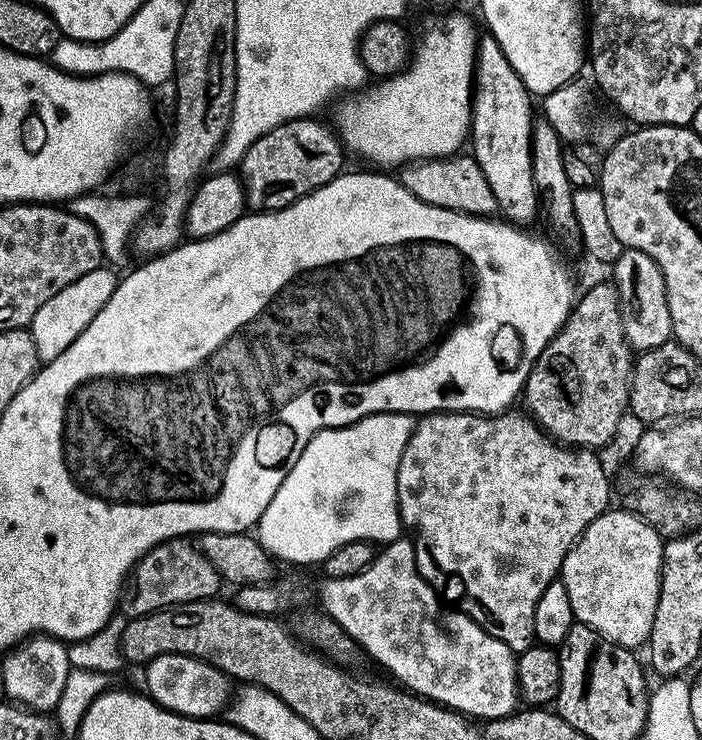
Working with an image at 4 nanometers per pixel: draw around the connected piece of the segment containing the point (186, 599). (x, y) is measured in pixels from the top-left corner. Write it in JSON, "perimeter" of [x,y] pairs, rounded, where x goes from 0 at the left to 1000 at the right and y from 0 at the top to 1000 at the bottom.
{"perimeter":[[[272,728],[234,730],[188,764],[188,772],[171,796],[168,822],[184,835],[214,831],[246,818],[301,811],[309,804],[313,792],[316,782],[311,770]]]}

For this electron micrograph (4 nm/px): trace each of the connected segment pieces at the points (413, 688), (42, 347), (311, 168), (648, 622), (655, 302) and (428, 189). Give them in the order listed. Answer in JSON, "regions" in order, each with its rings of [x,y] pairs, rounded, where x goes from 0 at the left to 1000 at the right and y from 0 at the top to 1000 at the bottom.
{"regions":[[[[571,727],[558,731],[557,735],[543,739],[533,755],[527,759],[527,765],[521,765],[521,770],[516,770],[510,776],[504,776],[504,781],[476,781],[474,784],[463,782],[462,791],[456,795],[456,811],[460,826],[472,832],[476,841],[481,841],[481,846],[487,846],[487,851],[493,851],[496,861],[511,870],[520,882],[524,881],[560,914],[560,920],[568,922],[580,934],[605,942],[618,951],[625,951],[635,957],[642,957],[645,962],[654,962],[667,970],[677,970],[684,976],[698,973],[715,973],[721,968],[728,968],[736,961],[738,953],[742,950],[741,922],[736,918],[736,882],[726,878],[726,873],[721,873],[721,868],[715,868],[709,862],[704,862],[687,846],[681,846],[681,841],[675,841],[671,834],[661,830],[655,824],[647,827],[631,827],[627,823],[628,807],[623,804],[620,796],[604,784],[601,776],[593,768],[591,757],[591,734],[585,728]]],[[[144,359],[128,365],[128,370],[117,370],[111,381],[100,381],[94,392],[83,392],[83,397],[60,412],[54,424],[48,424],[43,447],[48,457],[53,488],[67,489],[83,484],[83,478],[88,478],[88,473],[94,473],[94,468],[100,468],[100,462],[105,462],[105,457],[111,457],[111,451],[128,441],[128,435],[134,435],[140,419],[157,408],[157,397],[162,397],[168,373],[158,368],[158,361],[152,361]]],[[[450,159],[415,162],[385,176],[385,181],[373,181],[350,203],[339,223],[339,236],[348,250],[352,280],[359,286],[393,286],[486,236],[493,201],[483,182],[469,173],[454,168]]],[[[869,686],[832,714],[830,722],[802,757],[798,782],[806,792],[812,819],[822,842],[840,846],[849,854],[889,876],[907,877],[919,872],[929,854],[932,828],[940,801],[946,730],[939,719],[905,692],[890,686]]],[[[890,335],[875,358],[877,376],[875,385],[883,404],[885,430],[889,436],[890,457],[907,477],[926,473],[932,468],[943,468],[959,458],[954,414],[949,408],[949,381],[943,376],[943,365],[926,343],[915,343],[915,338]]],[[[651,208],[630,216],[583,219],[568,232],[570,250],[603,276],[624,278],[642,286],[662,286],[665,292],[701,295],[708,291],[704,257],[698,257],[698,246],[692,246],[687,224],[681,224],[678,212],[671,208]]]]}

